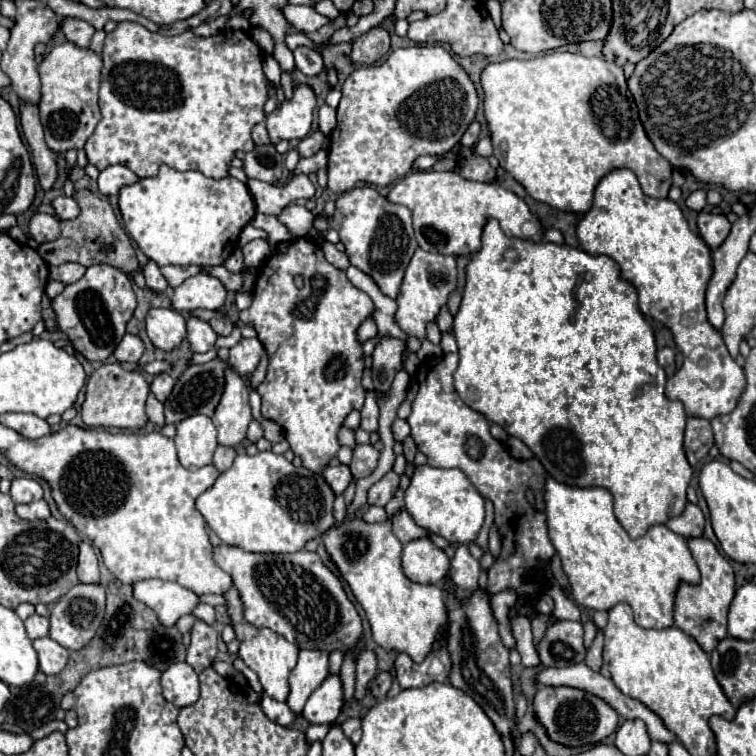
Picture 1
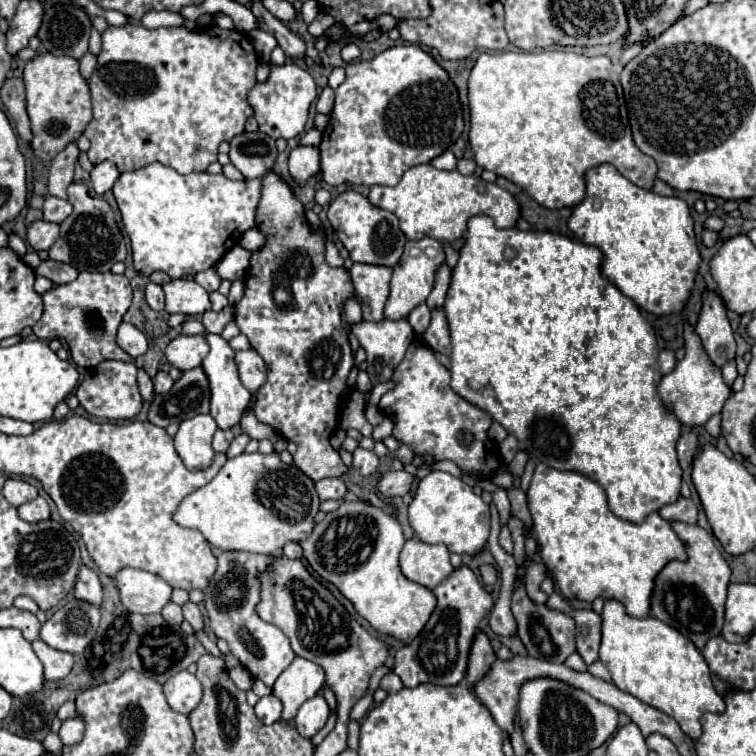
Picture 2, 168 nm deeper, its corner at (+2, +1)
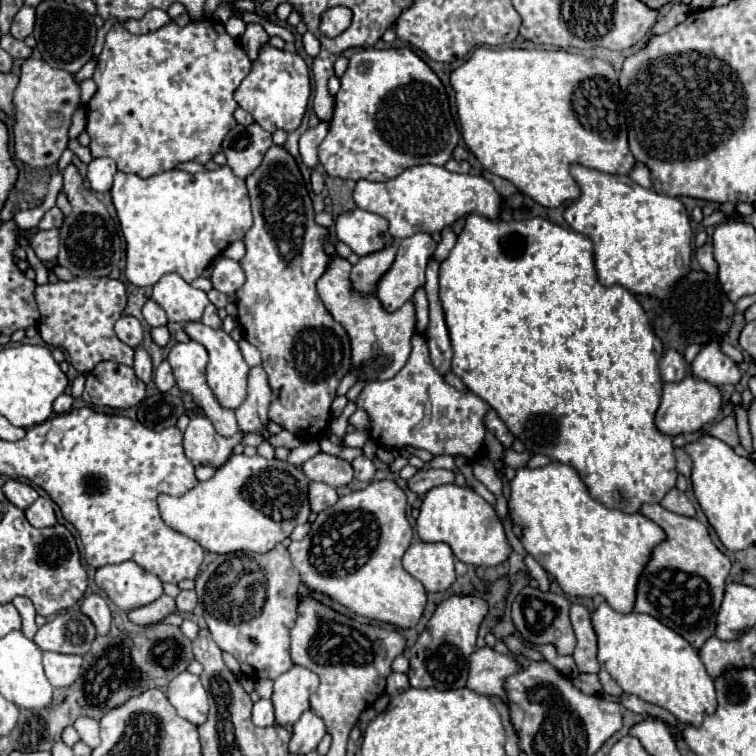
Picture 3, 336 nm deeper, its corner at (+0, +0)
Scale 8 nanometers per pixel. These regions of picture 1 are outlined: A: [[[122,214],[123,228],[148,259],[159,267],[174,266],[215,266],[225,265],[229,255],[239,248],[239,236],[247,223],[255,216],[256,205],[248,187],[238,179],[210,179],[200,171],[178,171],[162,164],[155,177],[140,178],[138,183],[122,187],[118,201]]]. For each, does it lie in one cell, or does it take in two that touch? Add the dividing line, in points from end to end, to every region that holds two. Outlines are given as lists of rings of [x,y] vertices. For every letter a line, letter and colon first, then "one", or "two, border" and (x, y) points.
A: one

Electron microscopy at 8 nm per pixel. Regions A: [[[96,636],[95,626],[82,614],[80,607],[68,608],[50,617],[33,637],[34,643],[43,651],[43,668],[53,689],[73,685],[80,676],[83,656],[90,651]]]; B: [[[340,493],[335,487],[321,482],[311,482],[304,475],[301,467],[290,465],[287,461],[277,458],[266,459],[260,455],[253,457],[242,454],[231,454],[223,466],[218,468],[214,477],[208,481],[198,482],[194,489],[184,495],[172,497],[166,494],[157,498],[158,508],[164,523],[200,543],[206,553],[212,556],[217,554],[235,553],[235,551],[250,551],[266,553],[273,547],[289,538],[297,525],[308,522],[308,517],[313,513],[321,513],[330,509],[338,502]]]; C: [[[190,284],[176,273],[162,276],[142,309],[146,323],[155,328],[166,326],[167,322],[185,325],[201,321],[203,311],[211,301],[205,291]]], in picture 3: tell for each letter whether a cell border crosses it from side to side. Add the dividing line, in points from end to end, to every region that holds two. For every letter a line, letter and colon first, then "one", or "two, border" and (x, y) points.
A: two, border (43, 652), (51, 650), (75, 653), (82, 656)
B: two, border (311, 482), (307, 490), (307, 499), (311, 511)
C: two, border (151, 297), (164, 311), (167, 321)

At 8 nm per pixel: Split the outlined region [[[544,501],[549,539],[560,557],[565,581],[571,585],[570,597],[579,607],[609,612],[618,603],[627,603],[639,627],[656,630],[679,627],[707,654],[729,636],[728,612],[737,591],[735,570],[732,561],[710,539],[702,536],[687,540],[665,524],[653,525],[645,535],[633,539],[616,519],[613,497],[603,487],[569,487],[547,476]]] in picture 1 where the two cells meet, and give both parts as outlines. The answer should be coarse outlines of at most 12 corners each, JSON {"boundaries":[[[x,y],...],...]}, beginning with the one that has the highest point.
{"boundaries":[[[547,476],[549,539],[570,597],[643,629],[699,585],[685,537],[633,539],[603,487]],[[706,537],[687,540],[699,585],[682,583],[674,626],[707,654],[728,633],[732,561]]]}

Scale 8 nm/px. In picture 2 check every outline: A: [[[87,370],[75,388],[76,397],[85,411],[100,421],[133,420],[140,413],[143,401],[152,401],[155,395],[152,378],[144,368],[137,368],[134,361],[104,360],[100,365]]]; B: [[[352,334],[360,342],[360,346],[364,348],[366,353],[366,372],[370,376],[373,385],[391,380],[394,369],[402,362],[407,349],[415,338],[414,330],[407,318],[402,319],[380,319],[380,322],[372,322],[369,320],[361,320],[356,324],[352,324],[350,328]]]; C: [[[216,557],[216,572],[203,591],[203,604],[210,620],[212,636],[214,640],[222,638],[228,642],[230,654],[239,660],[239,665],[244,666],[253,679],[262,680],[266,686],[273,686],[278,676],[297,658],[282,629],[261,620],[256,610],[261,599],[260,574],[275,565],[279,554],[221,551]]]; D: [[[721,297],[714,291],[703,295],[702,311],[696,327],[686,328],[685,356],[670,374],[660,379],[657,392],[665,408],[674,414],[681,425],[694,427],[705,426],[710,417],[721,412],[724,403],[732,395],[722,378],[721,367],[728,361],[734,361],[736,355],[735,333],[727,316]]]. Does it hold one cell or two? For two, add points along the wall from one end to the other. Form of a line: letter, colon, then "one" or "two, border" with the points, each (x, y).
A: two, border (137, 368), (136, 382), (139, 394), (143, 400)
B: one
C: one
D: two, border (695, 327), (695, 333), (707, 357), (720, 367)

